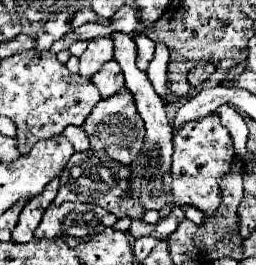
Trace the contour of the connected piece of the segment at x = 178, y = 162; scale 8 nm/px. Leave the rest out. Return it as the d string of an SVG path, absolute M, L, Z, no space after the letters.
M218 113L208 115L200 121L190 121L182 125L182 129L174 135L174 155L172 155L172 189L174 203L166 203L158 213L166 217L174 207L192 205L200 209L206 217L214 217L222 203L220 181L232 171L234 161L234 145L230 141L230 133L220 123Z

